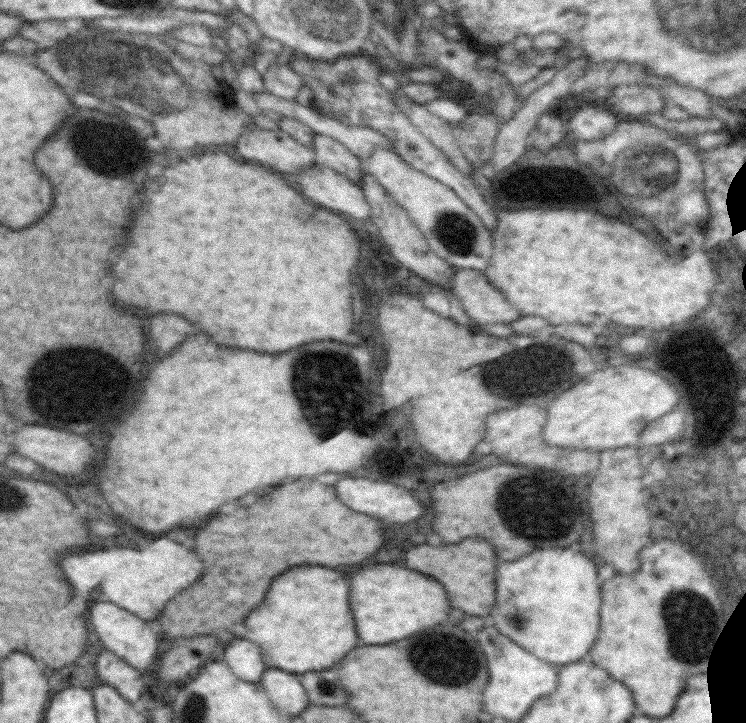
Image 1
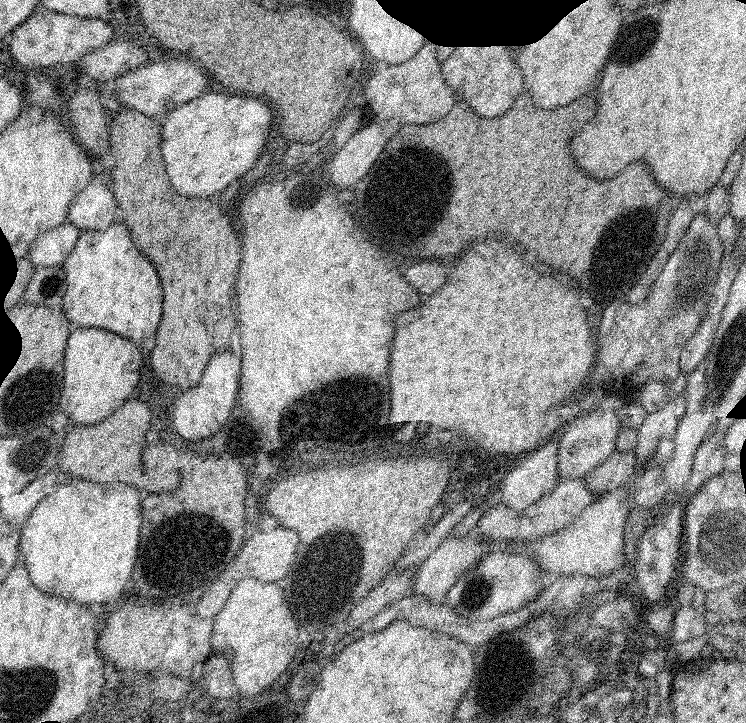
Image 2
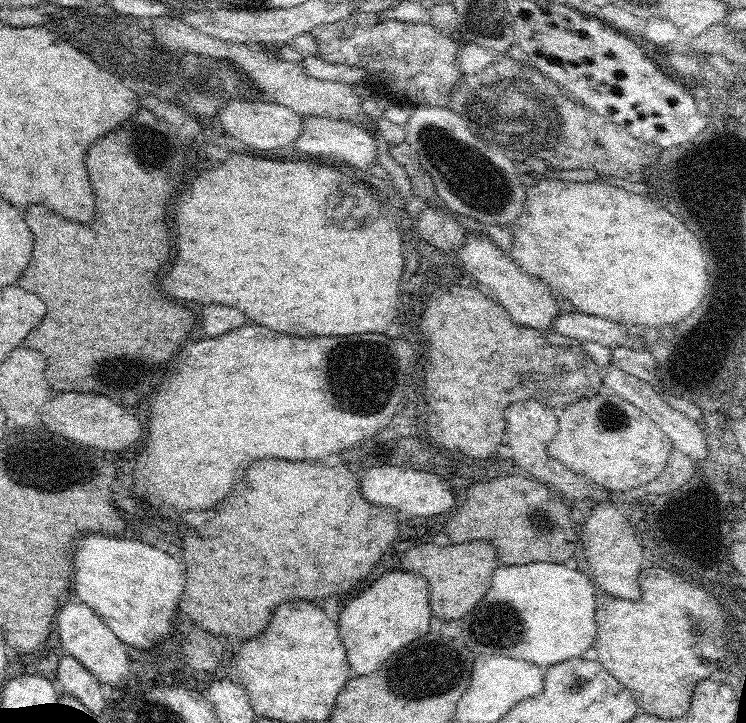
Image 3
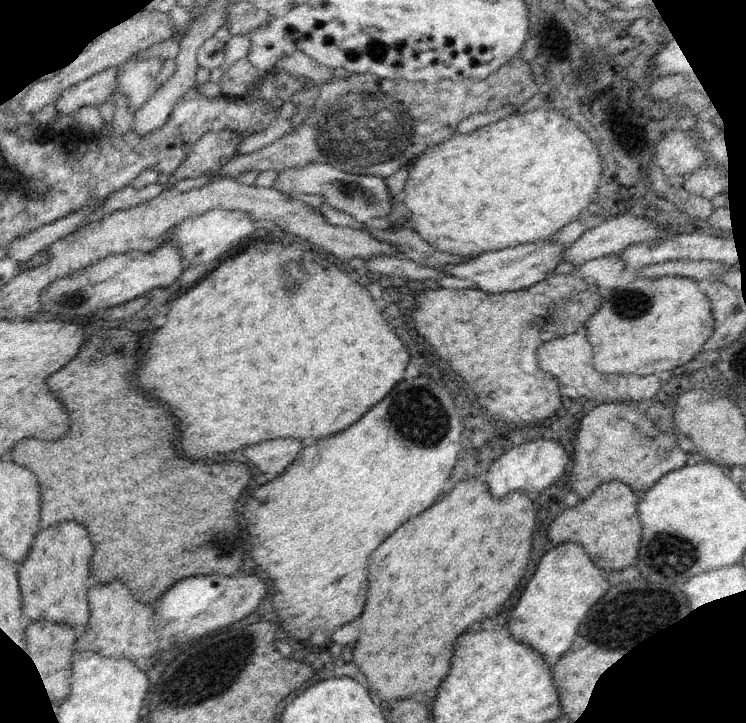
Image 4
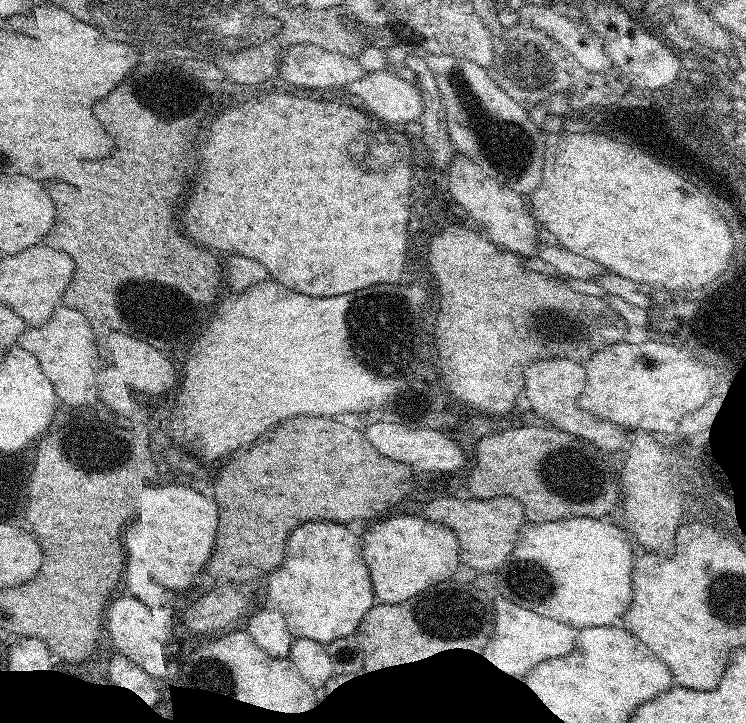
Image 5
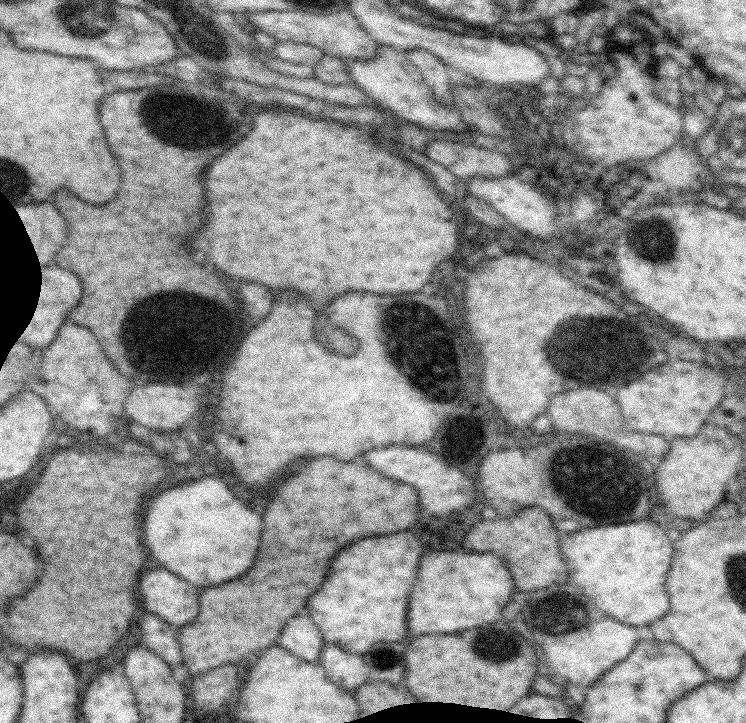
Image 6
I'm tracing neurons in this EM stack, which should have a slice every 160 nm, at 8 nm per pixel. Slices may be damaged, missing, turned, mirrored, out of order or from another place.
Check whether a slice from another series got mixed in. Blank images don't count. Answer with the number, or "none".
none

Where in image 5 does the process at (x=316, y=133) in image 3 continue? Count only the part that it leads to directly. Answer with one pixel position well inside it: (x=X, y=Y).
(x=388, y=98)

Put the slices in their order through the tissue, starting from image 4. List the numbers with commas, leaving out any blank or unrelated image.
4, 3, 5, 1, 2, 6

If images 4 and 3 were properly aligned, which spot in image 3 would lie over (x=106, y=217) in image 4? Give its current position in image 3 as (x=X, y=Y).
(x=239, y=40)

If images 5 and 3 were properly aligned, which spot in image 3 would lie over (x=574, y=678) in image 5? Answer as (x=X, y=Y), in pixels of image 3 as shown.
(x=537, y=713)

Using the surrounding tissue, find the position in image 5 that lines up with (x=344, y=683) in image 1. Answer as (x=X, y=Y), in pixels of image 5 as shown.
(x=357, y=644)

